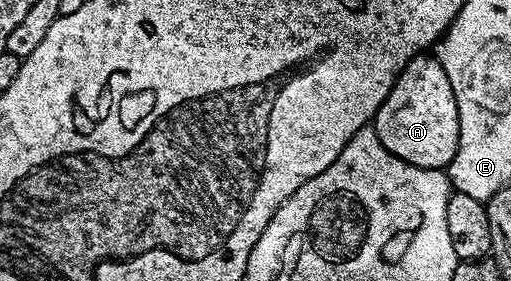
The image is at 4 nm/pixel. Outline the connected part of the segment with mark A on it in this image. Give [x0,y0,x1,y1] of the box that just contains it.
[372,55,458,171]

